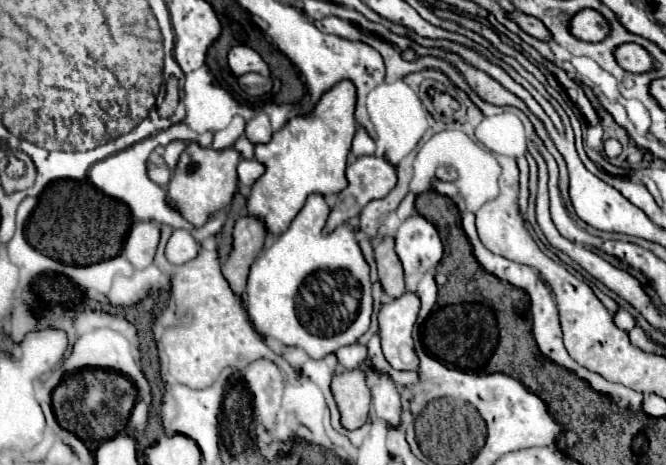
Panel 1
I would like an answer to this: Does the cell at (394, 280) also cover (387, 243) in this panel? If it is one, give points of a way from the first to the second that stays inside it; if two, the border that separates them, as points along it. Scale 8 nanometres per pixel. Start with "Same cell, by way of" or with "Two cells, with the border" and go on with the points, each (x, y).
Same cell, by way of (388, 262)

